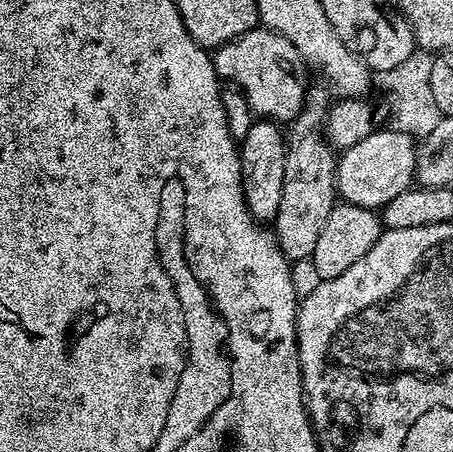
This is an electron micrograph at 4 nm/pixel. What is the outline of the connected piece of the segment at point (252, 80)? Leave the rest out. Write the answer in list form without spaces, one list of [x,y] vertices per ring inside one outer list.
[[[254,29],[216,48],[212,56],[218,76],[222,80],[230,79],[245,94],[254,116],[271,119],[281,125],[297,118],[307,89],[297,76],[299,56],[287,37],[268,29]]]

